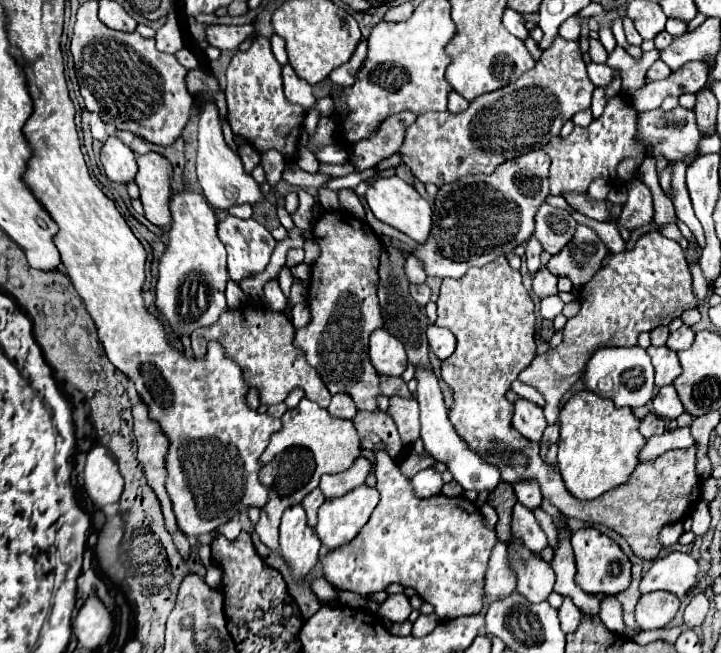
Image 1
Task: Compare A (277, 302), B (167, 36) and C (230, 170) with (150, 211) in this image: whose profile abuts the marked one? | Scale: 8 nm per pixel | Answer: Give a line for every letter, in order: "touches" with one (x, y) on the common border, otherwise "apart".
A: apart
B: apart
C: apart

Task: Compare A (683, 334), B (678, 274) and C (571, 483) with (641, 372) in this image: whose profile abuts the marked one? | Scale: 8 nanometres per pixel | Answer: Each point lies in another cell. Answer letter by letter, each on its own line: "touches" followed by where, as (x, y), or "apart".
A: apart
B: touches (604, 347)
C: touches (608, 398)

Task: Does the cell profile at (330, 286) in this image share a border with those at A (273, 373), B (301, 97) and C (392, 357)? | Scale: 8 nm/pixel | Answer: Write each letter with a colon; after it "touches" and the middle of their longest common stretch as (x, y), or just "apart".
A: touches (310, 363)
B: apart
C: touches (368, 352)

